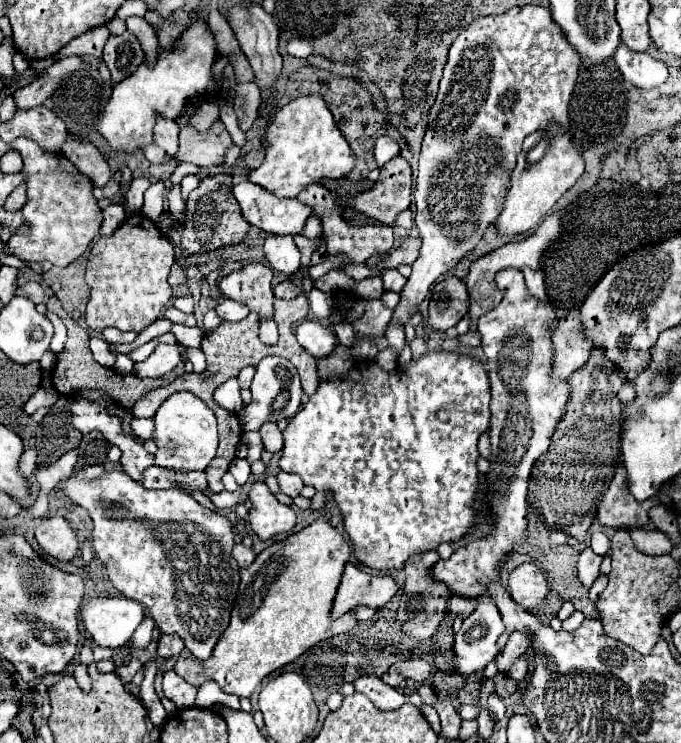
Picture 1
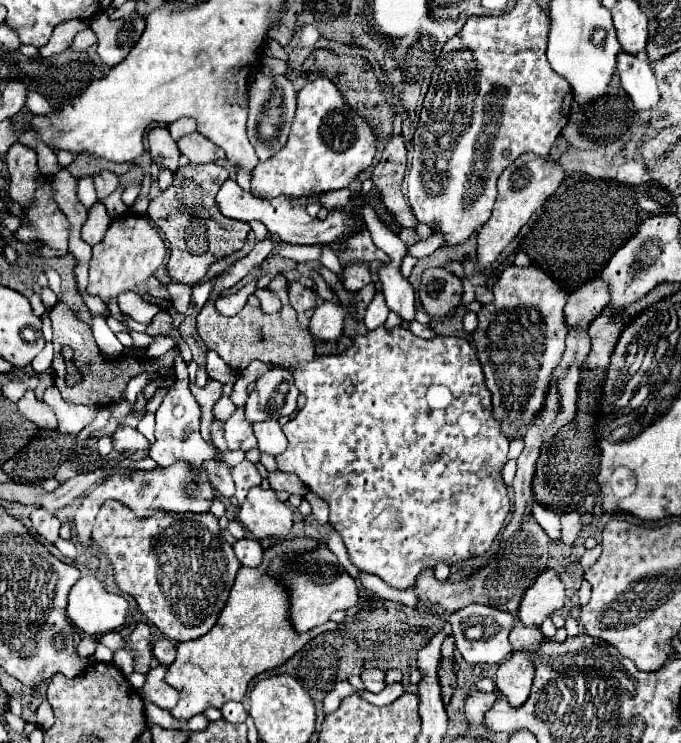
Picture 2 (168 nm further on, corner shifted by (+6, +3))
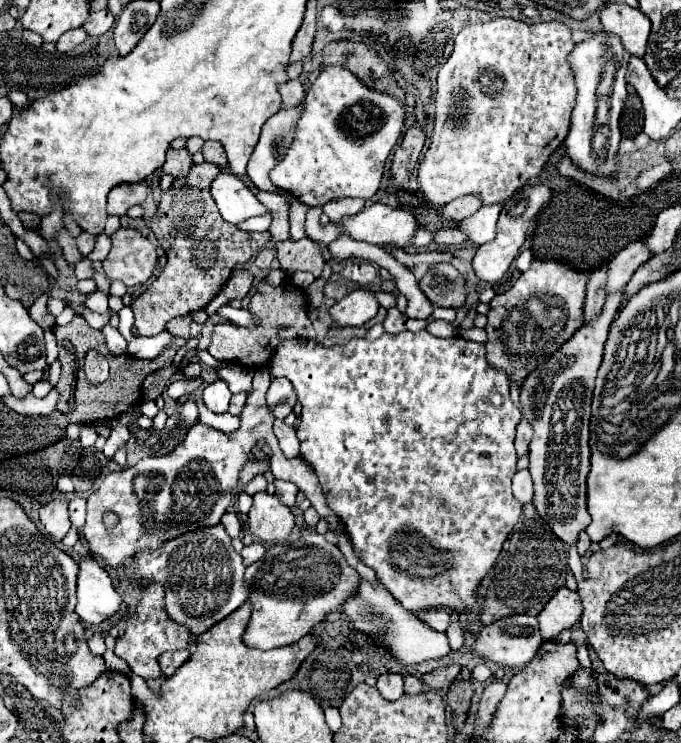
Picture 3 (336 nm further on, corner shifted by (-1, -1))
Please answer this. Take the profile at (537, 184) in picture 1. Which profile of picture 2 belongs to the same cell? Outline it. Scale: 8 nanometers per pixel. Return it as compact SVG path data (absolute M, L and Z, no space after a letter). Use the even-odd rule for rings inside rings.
M521 154L517 162L507 166L507 170L499 176L499 182L497 182L499 194L497 194L493 214L489 222L481 226L477 236L477 264L481 270L489 268L495 262L495 258L509 246L509 242L517 236L517 232L533 216L533 212L541 208L545 200L559 188L563 178L565 178L563 166L551 160L549 156Z

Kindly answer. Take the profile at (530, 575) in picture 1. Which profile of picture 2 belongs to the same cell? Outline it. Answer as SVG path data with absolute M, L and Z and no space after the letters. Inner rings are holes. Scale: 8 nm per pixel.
M547 568L523 592L517 616L525 626L531 626L531 624L541 626L545 618L549 618L555 610L563 606L563 602L565 602L563 582L555 574L555 570Z

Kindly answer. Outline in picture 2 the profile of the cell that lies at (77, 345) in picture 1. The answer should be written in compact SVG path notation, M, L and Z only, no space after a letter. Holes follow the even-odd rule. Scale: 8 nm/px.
M55 304L51 310L49 310L49 318L51 318L51 324L53 324L53 346L57 348L55 350L55 358L53 358L53 372L55 372L55 386L57 386L57 380L63 380L65 378L65 360L61 356L61 348L69 346L73 348L73 362L77 366L83 366L83 382L71 386L71 388L59 388L59 392L63 394L65 400L69 402L79 402L79 404L101 404L101 406L107 406L107 404L113 404L113 402L119 402L121 396L125 394L125 388L127 388L127 382L141 374L141 372L158 371L162 368L173 367L175 356L177 355L177 348L171 349L166 352L163 356L157 358L157 360L147 360L147 362L154 362L153 364L148 363L145 365L143 360L131 360L131 358L103 358L97 344L95 344L95 338L93 338L93 332L91 328L77 320L75 314L71 312L71 308L67 308L65 304Z

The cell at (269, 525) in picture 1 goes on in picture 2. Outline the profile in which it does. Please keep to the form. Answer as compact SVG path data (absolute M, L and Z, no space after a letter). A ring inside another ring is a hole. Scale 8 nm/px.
M253 486L239 510L239 522L253 538L281 538L293 526L293 512L275 498L273 490Z

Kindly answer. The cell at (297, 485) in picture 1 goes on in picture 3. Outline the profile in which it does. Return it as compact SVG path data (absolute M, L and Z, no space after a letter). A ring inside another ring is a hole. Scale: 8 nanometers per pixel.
M274 480L276 484L276 496L288 506L292 508L296 504L296 484L288 482L288 480Z

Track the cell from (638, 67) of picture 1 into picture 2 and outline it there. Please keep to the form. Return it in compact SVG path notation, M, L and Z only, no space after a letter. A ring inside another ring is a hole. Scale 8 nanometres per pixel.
M619 52L617 54L617 72L621 76L621 86L631 96L637 110L651 108L659 102L655 72L643 56Z

